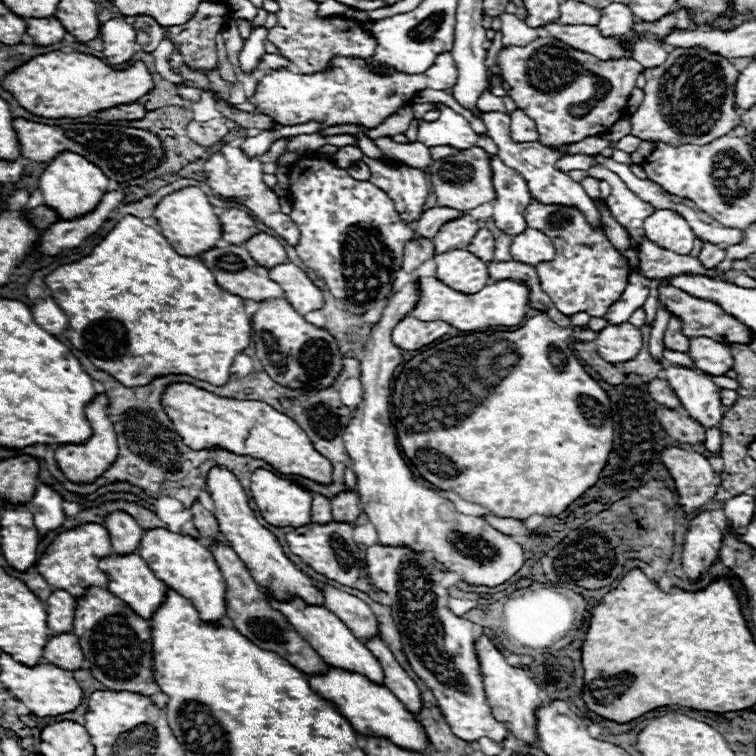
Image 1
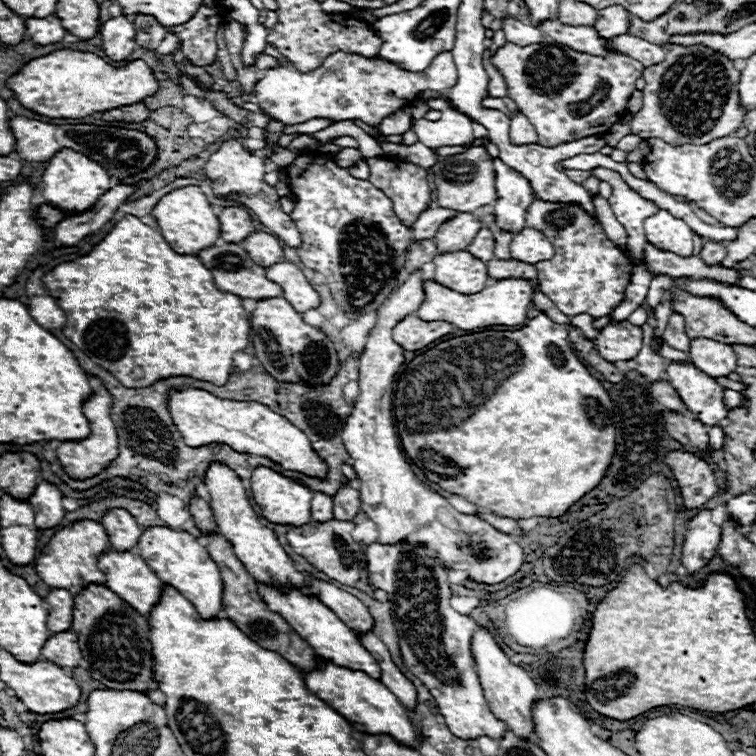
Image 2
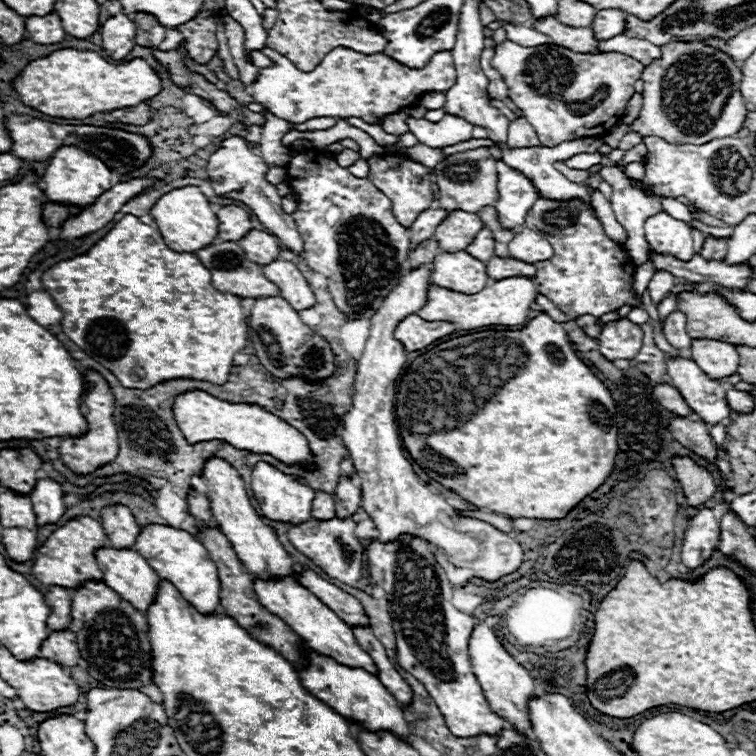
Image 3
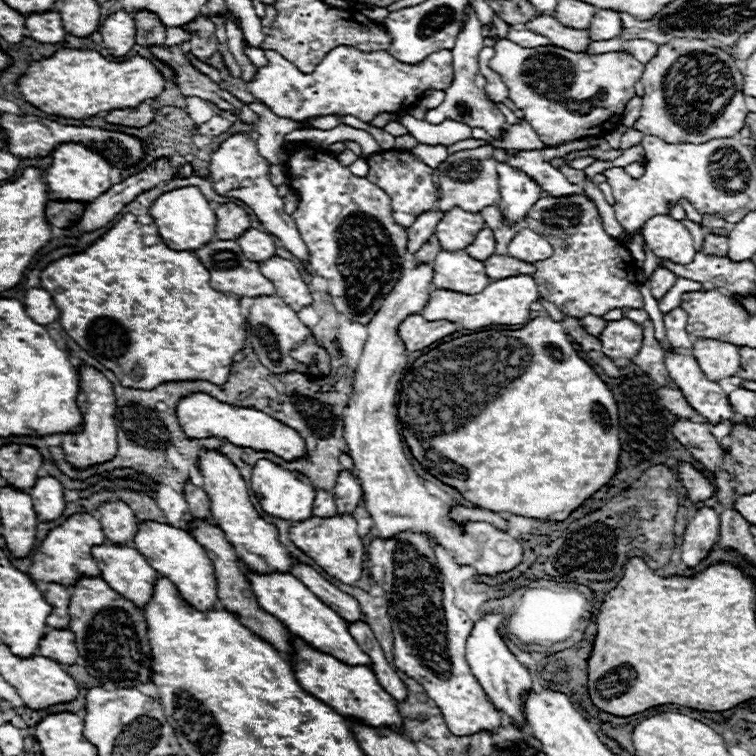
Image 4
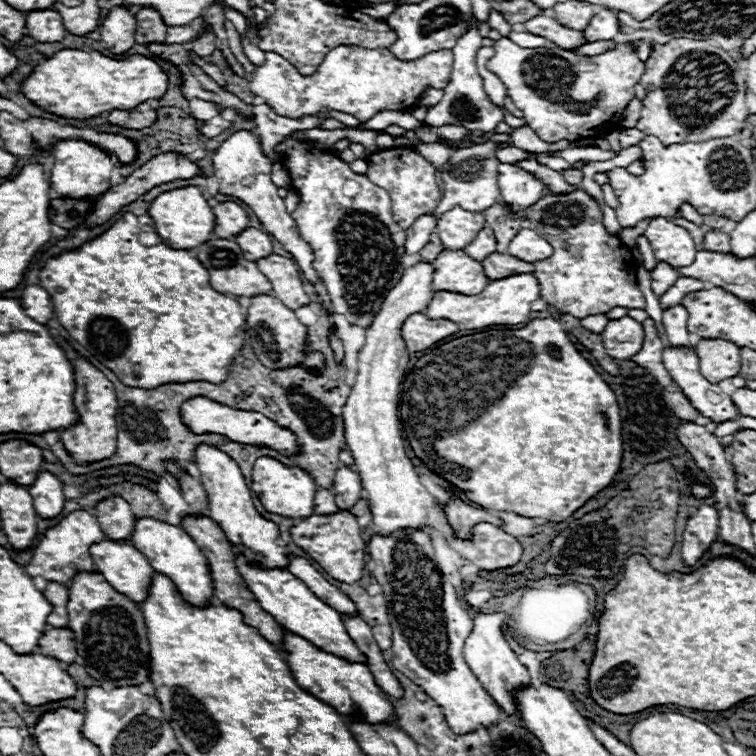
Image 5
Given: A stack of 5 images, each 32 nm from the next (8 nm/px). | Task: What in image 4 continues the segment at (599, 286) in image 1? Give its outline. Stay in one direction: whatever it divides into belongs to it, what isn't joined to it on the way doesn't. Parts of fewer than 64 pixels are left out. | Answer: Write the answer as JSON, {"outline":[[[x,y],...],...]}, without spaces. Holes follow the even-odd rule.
{"outline":[[[572,194],[572,196],[560,196],[560,198],[542,196],[528,210],[526,226],[534,228],[534,232],[538,232],[540,236],[546,236],[546,240],[550,240],[554,248],[554,254],[550,258],[534,264],[536,266],[534,278],[538,280],[540,296],[552,302],[560,312],[582,318],[588,314],[604,316],[608,310],[614,310],[614,308],[642,308],[644,306],[642,294],[636,284],[636,270],[638,270],[636,260],[632,258],[630,250],[624,244],[620,244],[616,238],[606,234],[600,212],[588,196],[584,194]]]}

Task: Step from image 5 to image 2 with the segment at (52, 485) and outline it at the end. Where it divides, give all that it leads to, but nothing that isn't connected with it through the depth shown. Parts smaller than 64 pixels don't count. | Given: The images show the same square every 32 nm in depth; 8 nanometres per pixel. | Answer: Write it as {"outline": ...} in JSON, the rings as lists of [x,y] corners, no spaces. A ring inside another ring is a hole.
{"outline":[[[42,480],[32,496],[30,496],[30,506],[34,508],[34,518],[40,530],[58,526],[60,520],[64,518],[64,506],[62,506],[62,492],[58,490],[56,484]]]}

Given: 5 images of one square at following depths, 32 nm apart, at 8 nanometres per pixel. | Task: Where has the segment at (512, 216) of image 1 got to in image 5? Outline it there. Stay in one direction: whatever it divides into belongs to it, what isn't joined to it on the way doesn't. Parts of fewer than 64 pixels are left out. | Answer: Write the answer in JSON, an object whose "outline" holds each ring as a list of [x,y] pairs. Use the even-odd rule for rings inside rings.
{"outline":[[[500,164],[498,174],[500,174],[498,184],[500,184],[504,204],[510,204],[514,212],[520,212],[532,206],[536,200],[540,200],[544,182],[534,174],[512,164]]]}

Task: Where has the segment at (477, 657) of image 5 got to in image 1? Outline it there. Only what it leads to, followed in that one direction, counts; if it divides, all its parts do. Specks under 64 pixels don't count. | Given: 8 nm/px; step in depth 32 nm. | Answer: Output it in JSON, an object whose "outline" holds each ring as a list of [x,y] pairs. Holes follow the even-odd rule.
{"outline":[[[478,634],[474,644],[476,644],[478,660],[480,660],[480,672],[482,672],[482,682],[484,682],[484,688],[486,688],[486,698],[488,698],[488,704],[490,704],[494,716],[498,720],[502,720],[506,724],[506,728],[514,736],[518,736],[522,742],[538,744],[534,712],[542,704],[540,688],[534,684],[532,678],[526,676],[526,672],[522,668],[510,666],[506,662],[506,658],[500,654],[500,650],[494,646],[494,642],[488,636]]]}

